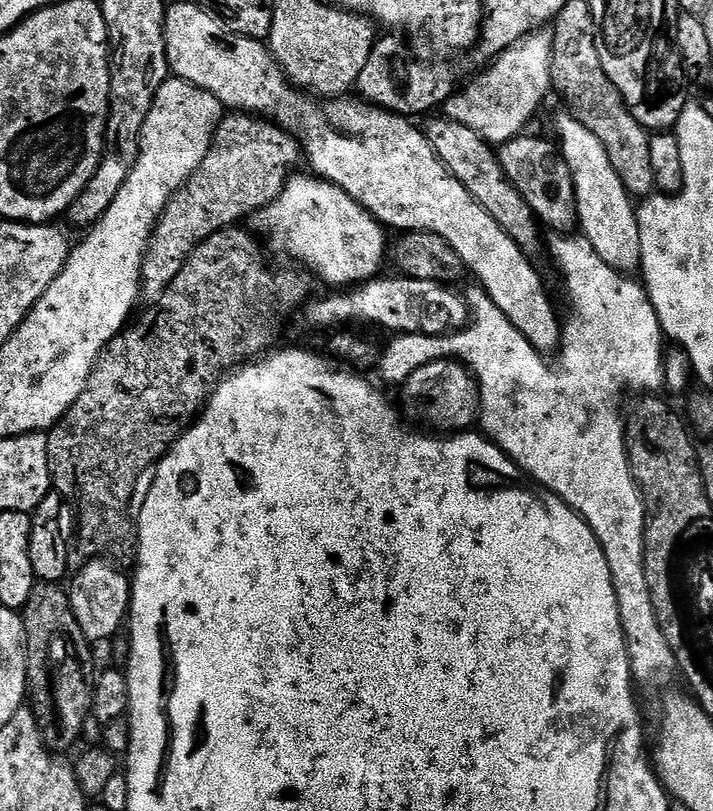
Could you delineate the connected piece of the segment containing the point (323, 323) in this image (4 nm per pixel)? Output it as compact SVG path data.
M392 274L389 280L384 279L365 280L359 286L333 291L333 296L324 296L321 300L313 299L303 309L305 322L312 328L336 330L339 329L336 328L339 324L348 324L351 320L365 320L368 324L381 324L382 327L389 328L389 333L406 336L446 336L468 327L468 301L451 287L434 282L410 280L407 276L399 274Z

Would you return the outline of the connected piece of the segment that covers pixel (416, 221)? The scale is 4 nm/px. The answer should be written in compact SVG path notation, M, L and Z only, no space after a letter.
M188 2L188 4L169 3L167 5L164 13L164 57L168 59L168 71L175 79L185 80L187 84L193 84L202 90L206 90L225 109L231 110L236 114L251 114L257 118L275 122L283 131L289 134L295 134L298 137L298 143L302 149L303 159L306 161L306 164L308 160L309 166L313 168L309 169L311 169L319 179L329 180L330 183L336 184L337 187L341 188L350 198L354 198L354 202L360 204L369 215L380 221L385 229L392 230L392 228L400 228L399 231L401 233L433 232L434 234L438 234L438 238L442 238L446 241L458 254L458 258L462 258L465 269L467 269L471 275L472 272L476 275L475 283L483 288L484 293L494 302L494 306L498 310L502 310L502 314L506 314L508 321L510 321L540 353L555 353L557 349L559 349L562 343L562 320L561 317L556 317L556 308L552 305L552 300L548 297L548 292L544 289L544 284L540 281L540 276L536 273L535 266L528 261L531 259L529 259L526 253L506 234L506 230L502 230L502 226L498 226L498 222L494 222L494 218L490 218L490 214L486 214L486 210L482 210L482 206L478 206L478 202L474 202L474 198L470 198L466 186L462 186L462 182L458 182L458 178L451 176L446 170L446 166L442 166L442 162L436 157L432 150L431 143L425 139L419 127L415 128L415 126L412 125L415 123L413 123L409 117L400 116L397 112L386 112L383 108L377 108L367 102L361 102L359 99L356 99L356 101L348 100L352 98L330 98L325 102L317 103L315 99L301 94L293 87L284 73L280 71L280 65L273 59L271 51L269 51L261 41L252 40L249 36L231 35L228 29L225 28L219 20L215 20L213 16L203 12L194 2Z

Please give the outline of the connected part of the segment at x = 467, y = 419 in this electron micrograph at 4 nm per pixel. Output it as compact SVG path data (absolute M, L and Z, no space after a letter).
M431 360L426 366L408 373L408 379L402 384L403 388L403 415L409 421L417 420L418 423L425 424L428 427L425 429L455 434L469 429L480 419L480 384L459 360Z

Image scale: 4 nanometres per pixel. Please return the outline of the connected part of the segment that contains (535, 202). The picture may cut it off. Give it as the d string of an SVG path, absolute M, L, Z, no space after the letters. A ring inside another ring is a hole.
M521 134L499 145L500 166L514 190L530 206L533 216L552 234L568 234L577 227L576 195L570 172L555 143L547 144L529 134Z

